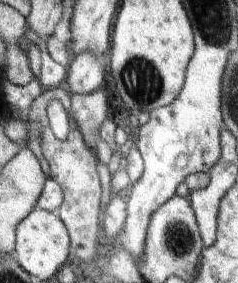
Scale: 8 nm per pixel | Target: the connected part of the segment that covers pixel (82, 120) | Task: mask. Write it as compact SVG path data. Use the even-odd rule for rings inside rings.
M105 88L90 93L72 93L72 118L78 124L86 145L95 152L100 127L110 118L110 109Z

